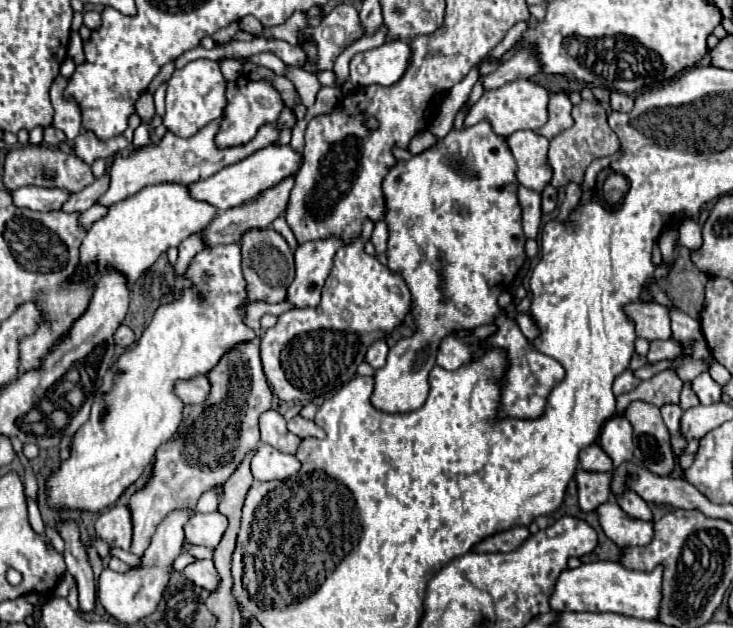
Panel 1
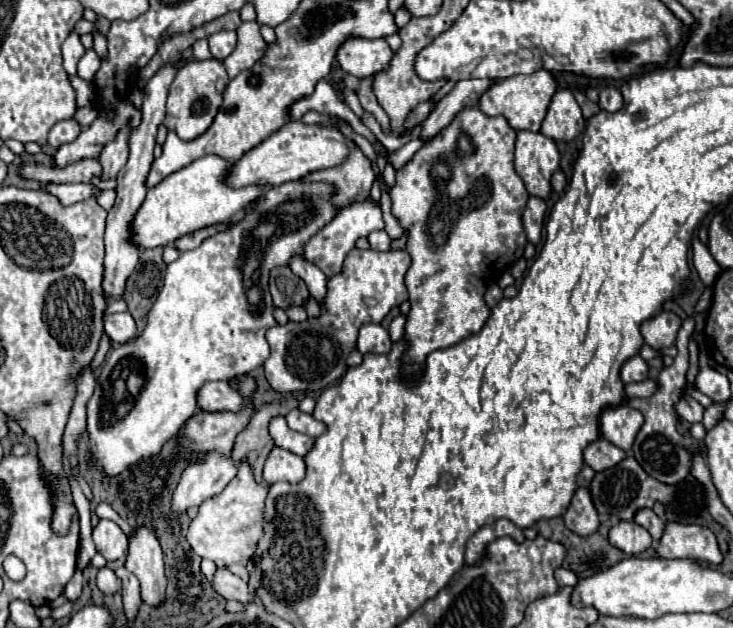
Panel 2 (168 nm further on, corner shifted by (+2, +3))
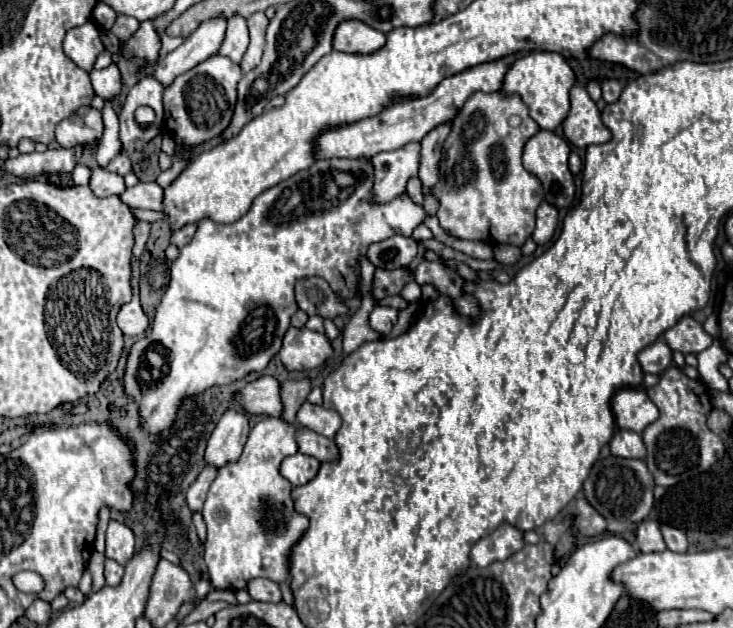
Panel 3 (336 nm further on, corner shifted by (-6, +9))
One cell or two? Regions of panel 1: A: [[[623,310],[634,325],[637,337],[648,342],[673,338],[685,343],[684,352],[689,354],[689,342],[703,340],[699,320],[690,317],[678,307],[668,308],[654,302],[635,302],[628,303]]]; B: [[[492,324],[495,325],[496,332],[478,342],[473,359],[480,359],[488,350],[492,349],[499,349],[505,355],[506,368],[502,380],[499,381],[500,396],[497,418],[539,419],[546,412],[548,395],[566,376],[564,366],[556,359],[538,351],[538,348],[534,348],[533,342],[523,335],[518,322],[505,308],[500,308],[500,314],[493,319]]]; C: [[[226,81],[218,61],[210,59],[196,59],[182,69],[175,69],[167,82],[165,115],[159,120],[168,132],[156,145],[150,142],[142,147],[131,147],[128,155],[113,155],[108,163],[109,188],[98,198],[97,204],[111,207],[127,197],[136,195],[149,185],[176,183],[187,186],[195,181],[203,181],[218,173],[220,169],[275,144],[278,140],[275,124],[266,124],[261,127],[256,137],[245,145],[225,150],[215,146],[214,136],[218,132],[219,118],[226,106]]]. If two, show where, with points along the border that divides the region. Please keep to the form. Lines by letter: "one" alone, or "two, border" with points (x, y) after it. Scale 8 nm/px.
A: two, border (669, 308), (670, 323), (671, 337)
B: one
C: two, border (218, 120), (215, 119), (208, 122), (187, 137), (177, 136), (173, 132), (168, 132)

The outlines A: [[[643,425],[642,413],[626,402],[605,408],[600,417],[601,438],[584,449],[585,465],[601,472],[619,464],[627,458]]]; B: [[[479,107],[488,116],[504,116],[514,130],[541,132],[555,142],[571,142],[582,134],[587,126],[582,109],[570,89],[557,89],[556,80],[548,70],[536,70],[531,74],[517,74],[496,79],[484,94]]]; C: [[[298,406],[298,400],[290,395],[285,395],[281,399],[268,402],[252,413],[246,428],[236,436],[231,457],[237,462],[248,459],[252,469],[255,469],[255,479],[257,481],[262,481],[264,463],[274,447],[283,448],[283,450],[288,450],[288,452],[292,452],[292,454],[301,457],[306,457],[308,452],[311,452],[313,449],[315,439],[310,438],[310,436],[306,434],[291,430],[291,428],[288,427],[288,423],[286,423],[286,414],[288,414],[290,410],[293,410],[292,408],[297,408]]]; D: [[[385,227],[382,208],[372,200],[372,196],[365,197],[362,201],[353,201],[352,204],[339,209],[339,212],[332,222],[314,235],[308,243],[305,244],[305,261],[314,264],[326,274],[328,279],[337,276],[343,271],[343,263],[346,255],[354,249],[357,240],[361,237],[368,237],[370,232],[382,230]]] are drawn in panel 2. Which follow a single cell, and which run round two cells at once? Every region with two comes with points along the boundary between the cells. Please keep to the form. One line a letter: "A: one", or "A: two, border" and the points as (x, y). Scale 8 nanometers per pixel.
A: two, border (601, 437), (605, 437), (629, 452)
B: two, border (557, 89), (551, 97), (539, 131)
C: two, border (284, 417), (276, 415), (268, 423), (268, 433), (275, 446)
D: one

